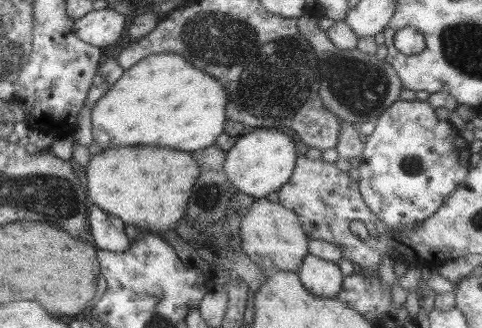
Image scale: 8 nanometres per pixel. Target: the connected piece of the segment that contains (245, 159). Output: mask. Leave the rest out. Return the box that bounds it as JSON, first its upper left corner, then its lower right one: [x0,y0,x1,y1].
[224,129,298,200]

